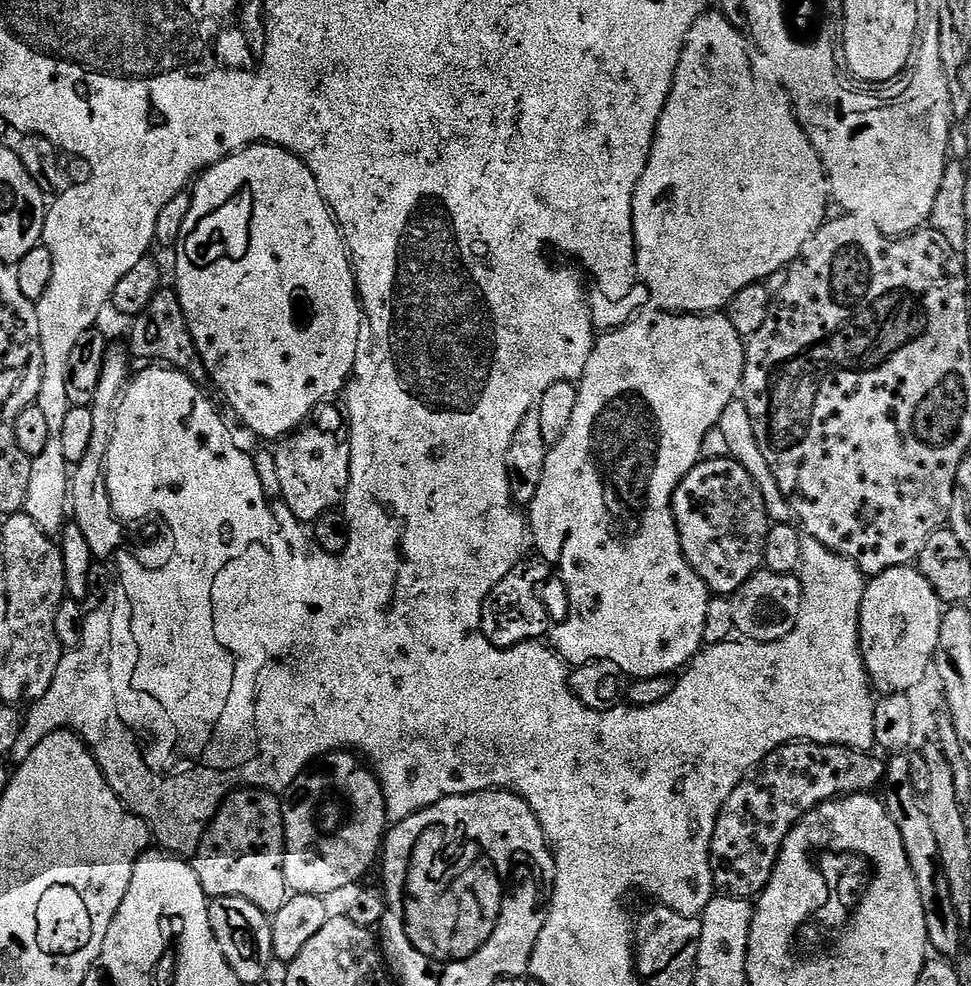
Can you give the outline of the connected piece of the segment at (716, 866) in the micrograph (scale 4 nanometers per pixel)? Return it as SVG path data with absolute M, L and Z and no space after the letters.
M724 803L720 811L724 814L724 820L719 817L716 819L716 829L712 835L712 883L726 896L759 897L770 882L772 870L776 866L772 856L768 856L768 848L756 848L764 836L752 836L752 832L764 832L764 828L760 828L764 820L740 820L740 828L736 828L736 824L732 824L732 804Z

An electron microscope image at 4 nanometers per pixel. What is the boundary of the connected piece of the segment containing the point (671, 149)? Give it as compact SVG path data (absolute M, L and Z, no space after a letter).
M709 10L700 16L694 22L692 29L688 31L688 36L684 40L684 48L680 51L678 58L678 66L674 70L674 78L672 79L672 89L668 95L668 101L661 107L660 117L656 123L656 133L652 139L652 149L650 150L650 158L646 162L646 170L642 174L642 178L638 182L638 186L634 190L634 198L632 199L632 233L636 239L636 274L639 283L644 284L644 288L648 291L648 296L653 300L657 309L663 310L668 314L716 314L721 310L727 309L728 303L734 298L739 291L751 284L758 284L767 281L767 276L772 276L776 271L787 269L788 265L795 260L796 255L802 250L802 246L813 234L820 229L820 225L825 223L826 217L829 215L828 204L830 205L830 185L828 175L824 173L822 162L818 158L818 154L814 150L812 140L802 130L802 126L796 120L796 111L792 108L792 97L788 91L780 85L780 80L775 77L772 69L773 64L764 57L763 51L757 48L755 43L741 29L734 27L719 10Z

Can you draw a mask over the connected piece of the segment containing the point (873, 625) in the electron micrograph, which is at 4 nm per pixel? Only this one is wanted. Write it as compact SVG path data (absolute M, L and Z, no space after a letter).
M905 566L891 568L871 577L864 585L864 597L860 607L860 653L864 659L864 669L877 693L906 692L910 686L930 673L936 659L936 647L942 630L945 609L942 601L930 586L930 582L920 573L919 567Z

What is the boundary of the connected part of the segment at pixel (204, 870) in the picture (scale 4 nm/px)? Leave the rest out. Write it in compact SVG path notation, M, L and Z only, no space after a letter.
M263 788L232 790L212 817L208 831L194 853L198 882L209 898L237 896L274 914L288 901L290 889L284 873L284 809L279 795Z

